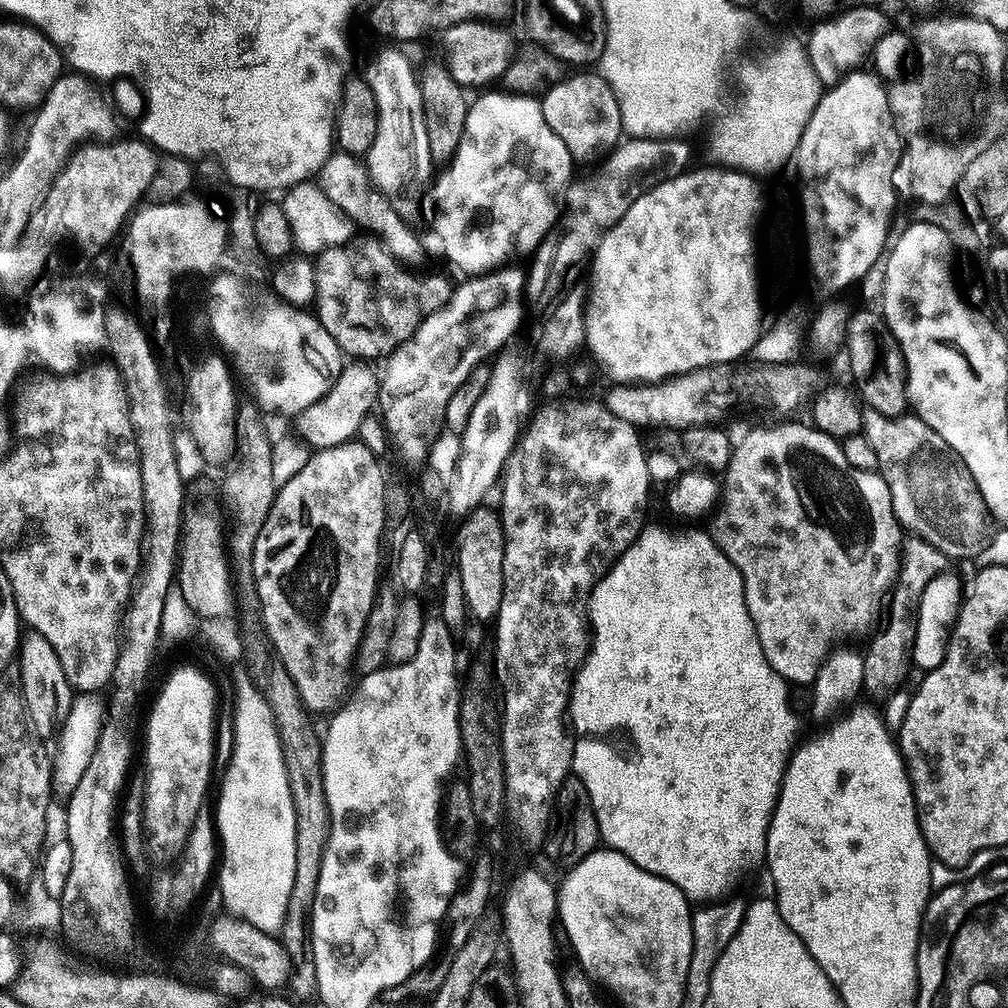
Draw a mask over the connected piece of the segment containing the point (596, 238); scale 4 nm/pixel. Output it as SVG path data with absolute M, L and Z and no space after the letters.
M624 138L620 143L599 161L600 168L588 172L585 176L577 175L572 183L568 185L562 197L562 214L567 216L565 221L569 231L561 236L558 250L568 250L576 260L574 262L583 265L591 257L592 253L600 247L600 240L608 229L613 228L630 210L632 204L639 201L640 195L648 192L656 184L669 180L672 176L681 176L689 167L688 148L685 141L680 138L669 138L667 140L641 140L639 138Z

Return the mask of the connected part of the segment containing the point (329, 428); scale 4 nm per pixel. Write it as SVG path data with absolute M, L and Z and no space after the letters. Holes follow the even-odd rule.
M348 362L343 365L338 378L332 381L330 390L314 406L306 406L295 417L294 426L300 438L313 449L347 443L364 424L368 411L375 409L380 394L380 377L377 369L368 362ZM352 363L352 364L350 364Z

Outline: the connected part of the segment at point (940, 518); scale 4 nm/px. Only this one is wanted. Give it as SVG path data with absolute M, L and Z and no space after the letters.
M868 410L862 416L862 435L874 446L874 454L878 454L878 471L883 476L886 486L890 486L892 509L898 518L901 529L910 531L917 537L933 544L946 557L956 560L971 561L984 549L990 539L990 517L988 507L982 498L982 490L978 490L978 482L974 482L974 474L956 456L955 450L946 446L946 442L926 422L922 422L915 414L903 416L883 416Z

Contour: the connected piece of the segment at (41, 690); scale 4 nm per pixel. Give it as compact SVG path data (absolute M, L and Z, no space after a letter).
M31 630L21 635L18 645L18 664L20 660L19 691L24 697L24 706L28 709L28 719L37 736L48 738L55 733L64 722L71 708L74 689L62 670L62 662L58 662L58 654L42 634Z

